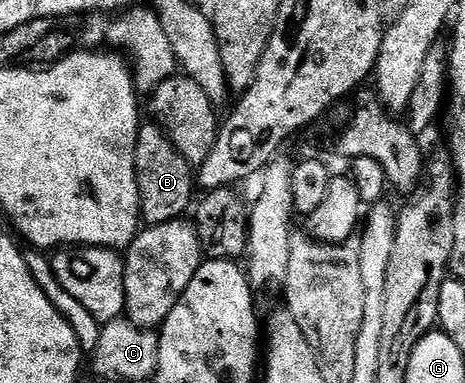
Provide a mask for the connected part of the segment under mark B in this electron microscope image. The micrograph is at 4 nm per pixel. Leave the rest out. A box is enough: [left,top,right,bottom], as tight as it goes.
[134,123,194,225]

